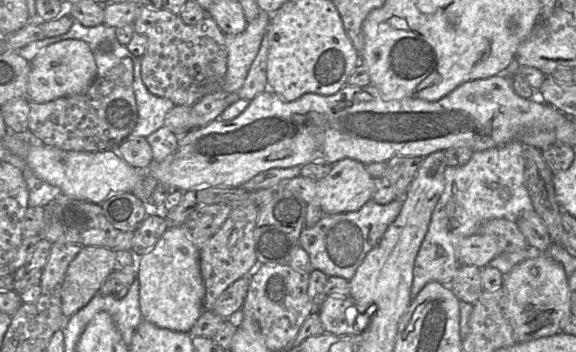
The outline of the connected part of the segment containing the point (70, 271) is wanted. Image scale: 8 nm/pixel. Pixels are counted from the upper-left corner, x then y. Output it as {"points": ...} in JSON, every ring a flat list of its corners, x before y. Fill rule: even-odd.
{"points":[[96,246,82,247,69,264,62,284,63,314,71,318,86,306,116,265,114,250]]}

